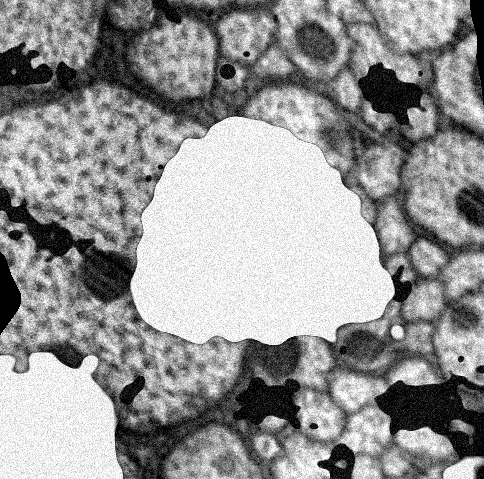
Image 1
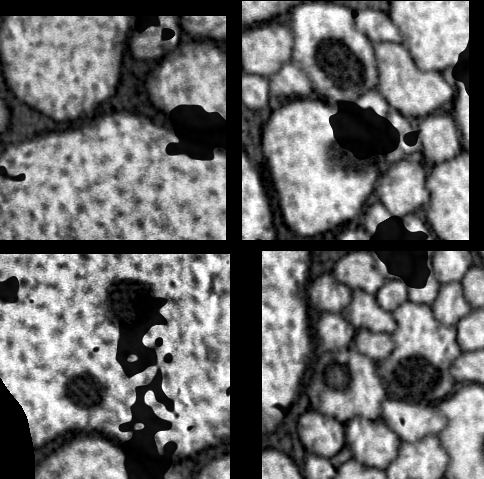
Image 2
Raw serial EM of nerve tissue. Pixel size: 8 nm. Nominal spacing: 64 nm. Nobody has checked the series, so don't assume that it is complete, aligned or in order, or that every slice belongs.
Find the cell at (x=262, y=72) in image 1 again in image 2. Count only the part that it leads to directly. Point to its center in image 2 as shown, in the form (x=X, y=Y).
(x=290, y=81)

